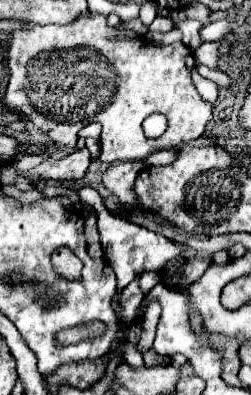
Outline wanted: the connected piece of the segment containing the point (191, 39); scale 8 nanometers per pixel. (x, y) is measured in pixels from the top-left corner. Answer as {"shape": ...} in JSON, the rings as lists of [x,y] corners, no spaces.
{"shape":[[[186,19],[176,24],[175,27],[181,31],[184,45],[190,47],[192,51],[200,46],[199,30],[202,25],[199,21]]]}

